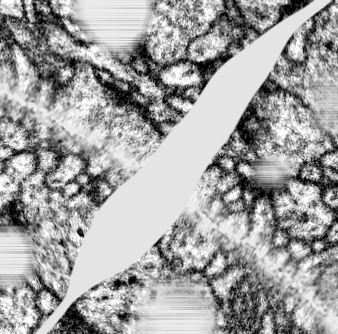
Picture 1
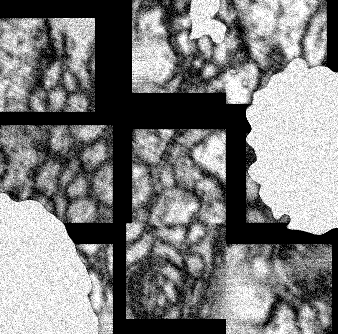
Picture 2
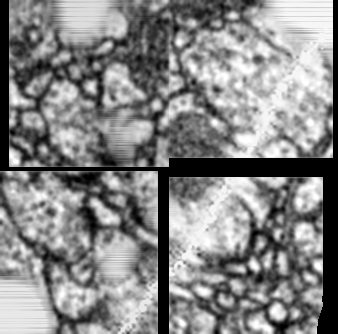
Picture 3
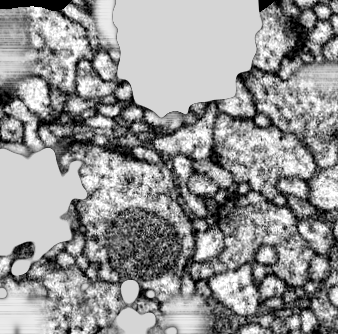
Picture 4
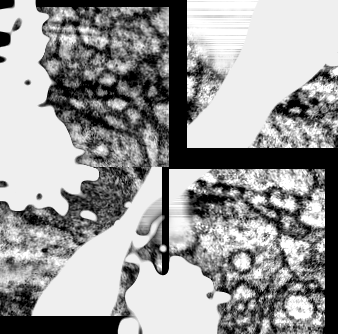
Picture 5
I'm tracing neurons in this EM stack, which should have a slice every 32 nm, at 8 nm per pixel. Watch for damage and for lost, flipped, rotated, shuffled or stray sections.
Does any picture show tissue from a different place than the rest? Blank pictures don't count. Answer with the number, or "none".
2

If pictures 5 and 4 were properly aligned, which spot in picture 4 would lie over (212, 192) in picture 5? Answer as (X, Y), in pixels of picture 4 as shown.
(230, 192)

